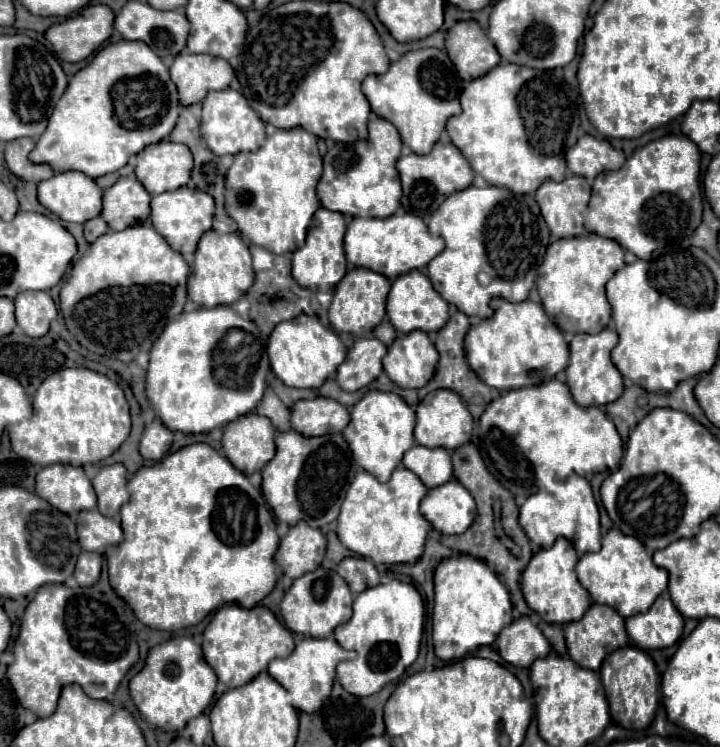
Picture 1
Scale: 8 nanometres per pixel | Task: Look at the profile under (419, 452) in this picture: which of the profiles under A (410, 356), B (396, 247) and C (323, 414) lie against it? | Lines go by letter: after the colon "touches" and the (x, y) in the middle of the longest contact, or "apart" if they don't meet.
A: apart
B: apart
C: apart

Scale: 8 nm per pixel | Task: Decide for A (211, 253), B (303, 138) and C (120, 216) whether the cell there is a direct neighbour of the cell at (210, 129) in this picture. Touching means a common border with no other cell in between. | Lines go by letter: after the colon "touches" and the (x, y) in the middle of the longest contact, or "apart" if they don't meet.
A: apart
B: touches (249, 150)
C: apart

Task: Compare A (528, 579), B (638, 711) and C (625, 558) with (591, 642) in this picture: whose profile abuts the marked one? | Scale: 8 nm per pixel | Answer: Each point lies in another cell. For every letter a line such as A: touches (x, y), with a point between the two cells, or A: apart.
A: touches (581, 617)
B: touches (609, 653)
C: touches (610, 607)

